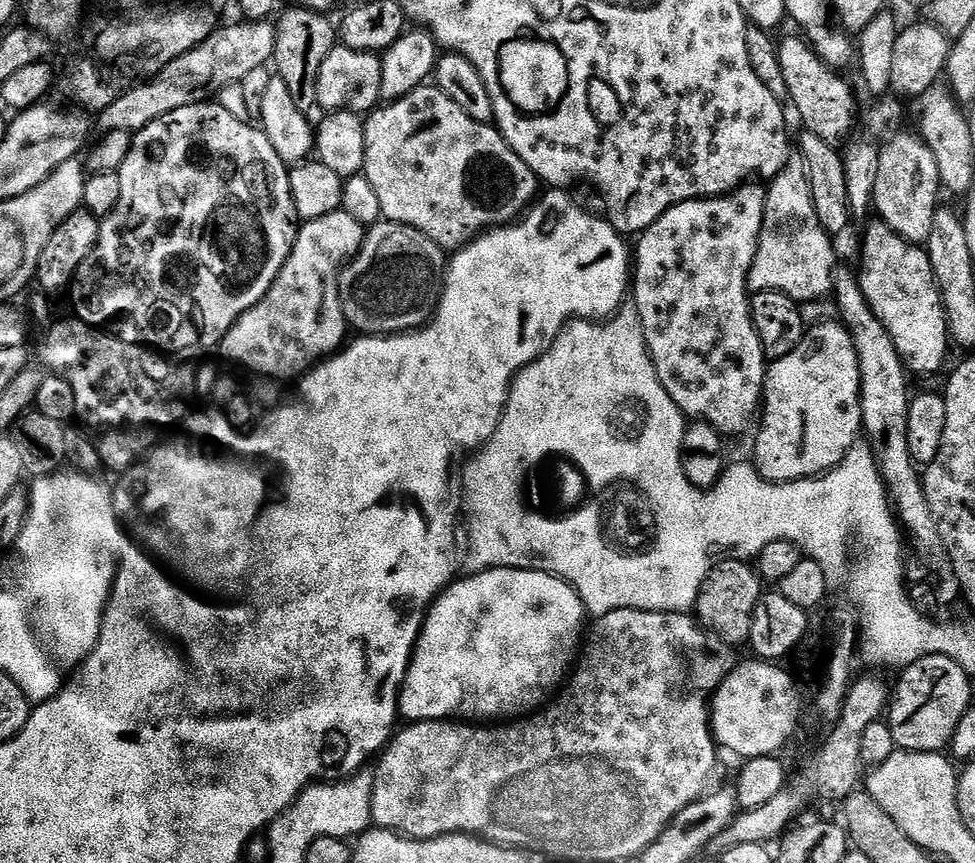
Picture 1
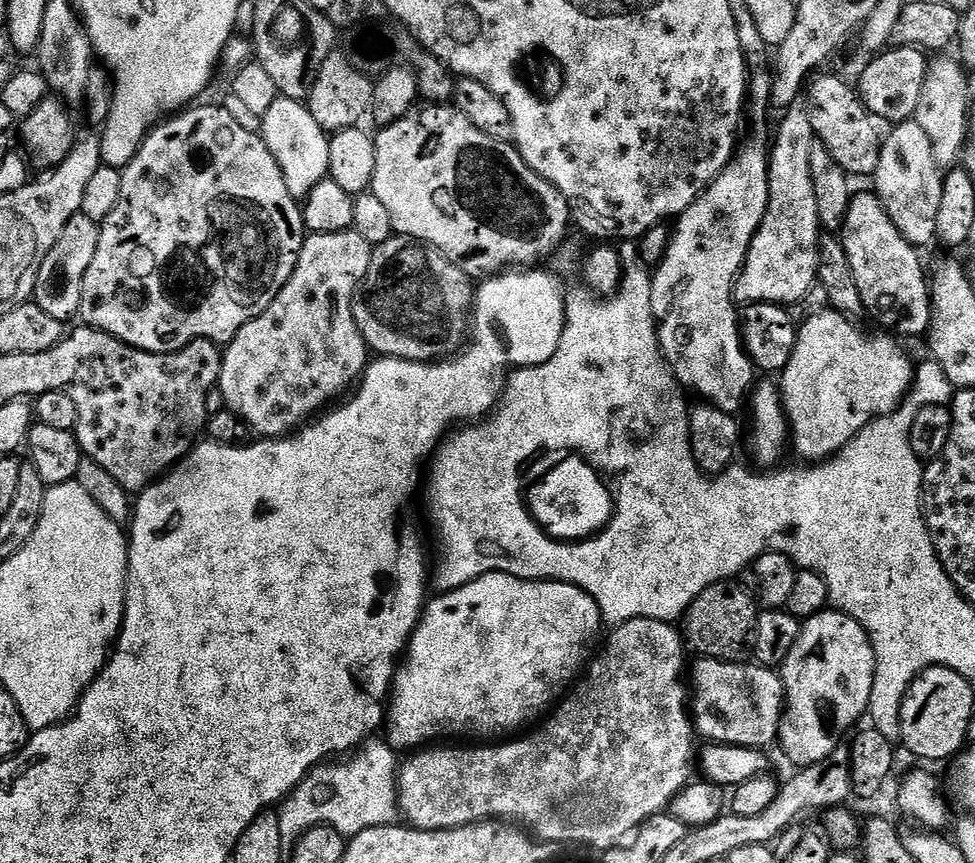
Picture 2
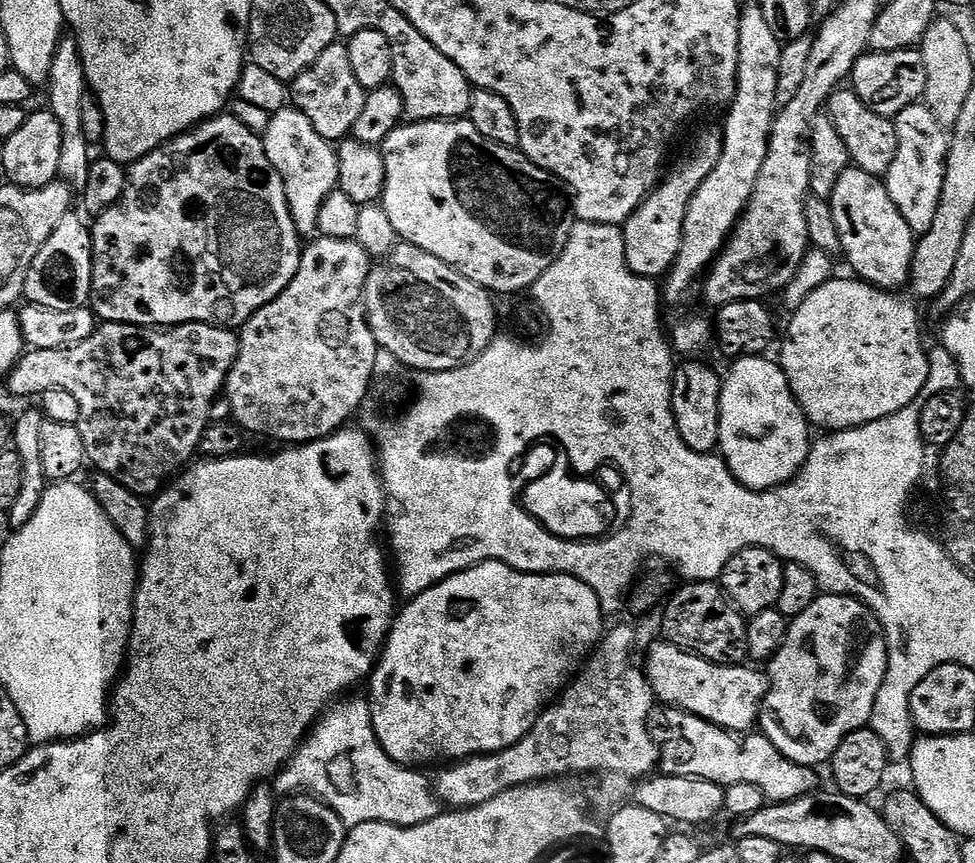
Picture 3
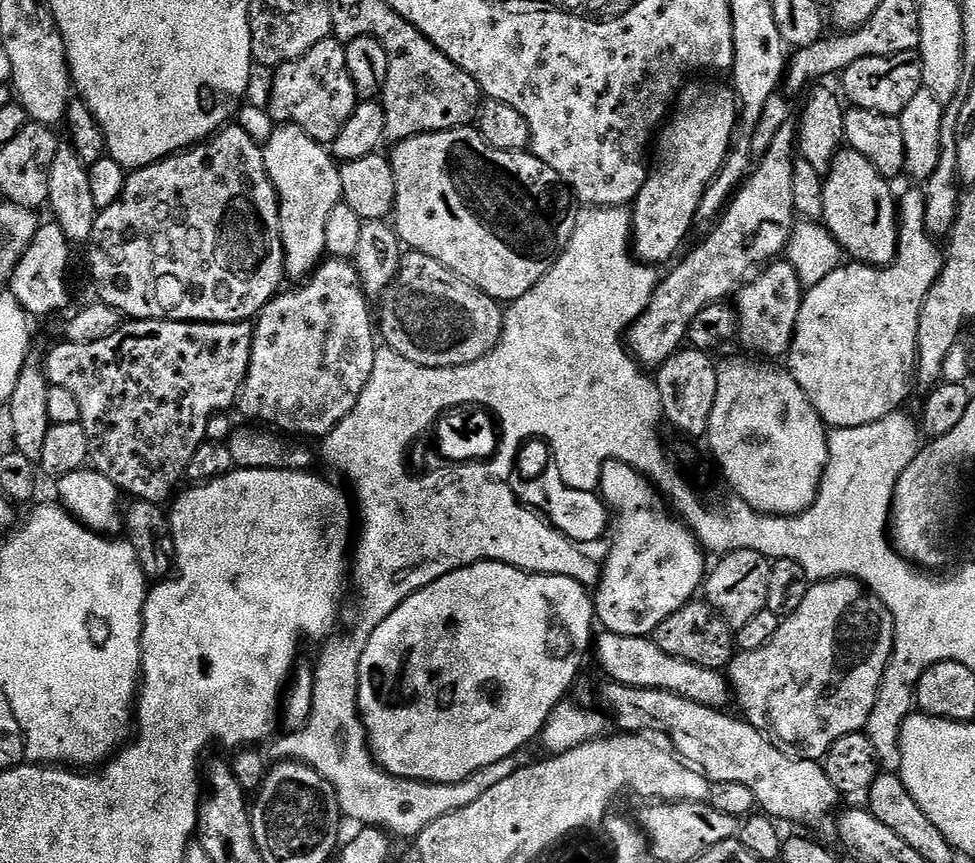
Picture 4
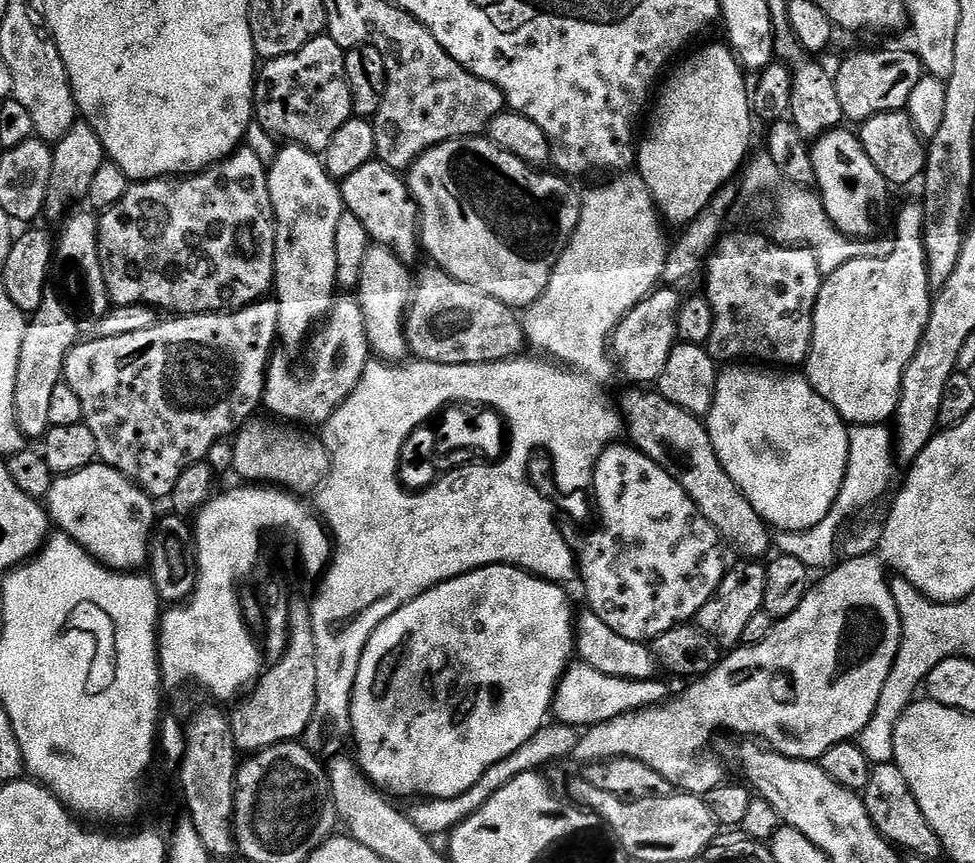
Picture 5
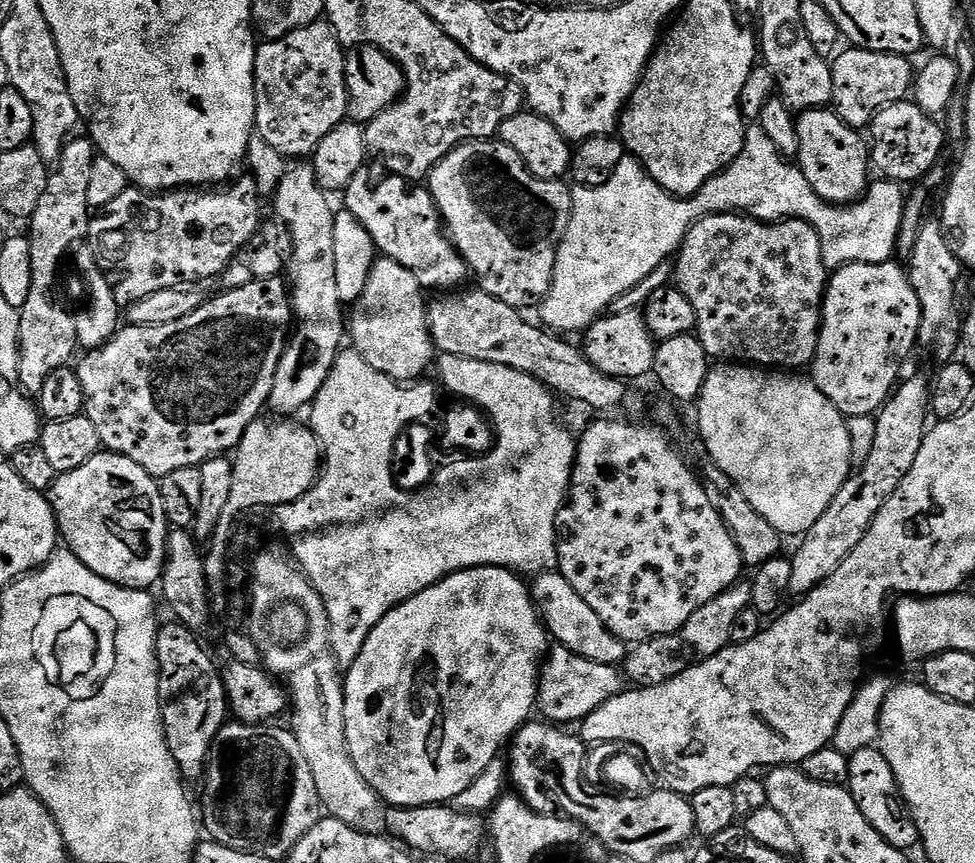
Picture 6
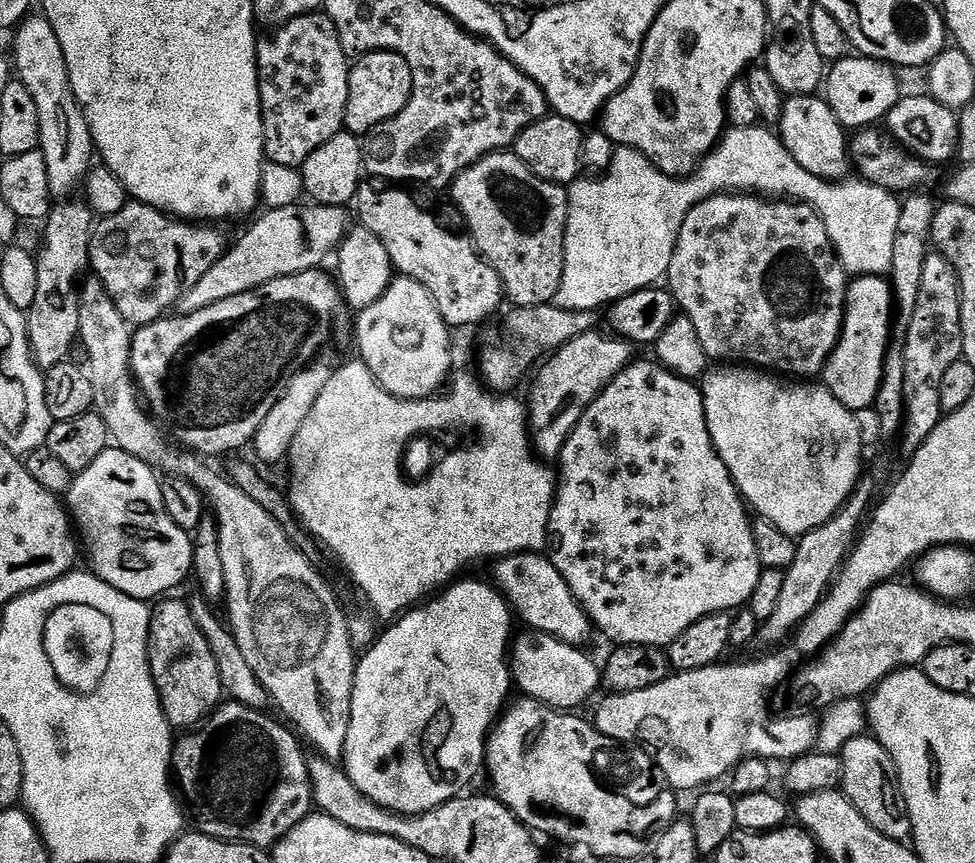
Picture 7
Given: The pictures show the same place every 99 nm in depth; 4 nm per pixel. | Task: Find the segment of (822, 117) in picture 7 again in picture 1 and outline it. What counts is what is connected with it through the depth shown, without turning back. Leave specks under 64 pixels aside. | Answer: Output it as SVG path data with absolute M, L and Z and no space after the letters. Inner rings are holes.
M876 218L864 232L864 245L860 248L858 275L862 294L874 310L878 322L886 326L894 346L904 359L909 373L928 376L944 364L948 356L948 316L936 286L934 270L927 251L921 245L904 240L890 225Z

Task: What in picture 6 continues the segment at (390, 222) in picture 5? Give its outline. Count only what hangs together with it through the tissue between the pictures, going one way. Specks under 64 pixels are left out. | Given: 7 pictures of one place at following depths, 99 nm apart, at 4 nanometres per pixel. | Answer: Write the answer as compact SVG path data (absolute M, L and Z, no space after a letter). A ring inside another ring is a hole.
M368 170L354 174L350 186L342 193L343 207L366 226L370 238L374 238L377 253L398 262L398 266L406 266L406 270L418 278L421 288L437 288L440 294L456 290L452 288L469 279L468 263L446 235L431 192L401 176L388 174L383 178L385 180L379 184Z

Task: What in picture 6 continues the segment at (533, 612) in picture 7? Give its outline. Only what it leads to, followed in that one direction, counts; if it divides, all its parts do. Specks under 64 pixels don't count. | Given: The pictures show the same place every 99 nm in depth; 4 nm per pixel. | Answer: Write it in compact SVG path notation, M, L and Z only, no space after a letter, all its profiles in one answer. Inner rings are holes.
M558 570L541 572L531 581L530 591L536 602L536 611L539 612L544 627L548 629L548 635L559 647L570 650L590 662L610 664L613 666L623 665L626 659L626 645L618 639L590 605L583 600L582 594L566 582L566 578Z

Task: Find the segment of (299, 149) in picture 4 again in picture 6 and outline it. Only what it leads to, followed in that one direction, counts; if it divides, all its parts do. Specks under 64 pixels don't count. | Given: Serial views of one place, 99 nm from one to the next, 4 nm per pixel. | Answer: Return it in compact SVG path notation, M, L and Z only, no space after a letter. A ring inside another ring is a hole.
M300 162L297 164L300 164L297 168L296 165L289 167L288 173L282 178L282 186L278 188L274 197L276 212L280 215L281 222L288 227L289 234L292 235L292 261L290 261L289 264L287 261L286 272L289 272L289 274L292 275L292 280L290 279L292 311L295 319L298 321L294 328L294 335L289 339L288 347L284 349L282 358L278 362L278 374L274 374L274 390L268 399L268 408L271 409L271 411L276 411L277 414L275 415L280 418L295 417L295 412L300 412L303 408L305 411L305 409L311 405L312 401L316 399L316 396L322 390L322 386L326 382L326 378L330 374L330 370L334 366L337 356L339 356L342 351L342 345L340 345L340 343L342 343L343 340L345 343L346 340L346 308L345 305L341 304L340 299L338 298L338 281L334 278L334 222L336 221L336 212L334 211L334 207L332 208L331 202L328 201L331 200L329 193L325 192L324 189L321 188L320 183L317 182L311 163Z

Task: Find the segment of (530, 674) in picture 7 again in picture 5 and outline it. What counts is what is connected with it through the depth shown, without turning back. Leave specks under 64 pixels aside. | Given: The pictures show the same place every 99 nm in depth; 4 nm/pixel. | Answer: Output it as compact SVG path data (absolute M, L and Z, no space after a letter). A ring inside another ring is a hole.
M583 662L569 663L552 698L551 715L559 723L569 724L577 730L593 728L595 724L610 722L627 712L636 712L640 708L652 708L669 699L670 691L660 678L651 680L631 680L630 678L614 678L610 674L602 674L602 670L594 670L594 666Z

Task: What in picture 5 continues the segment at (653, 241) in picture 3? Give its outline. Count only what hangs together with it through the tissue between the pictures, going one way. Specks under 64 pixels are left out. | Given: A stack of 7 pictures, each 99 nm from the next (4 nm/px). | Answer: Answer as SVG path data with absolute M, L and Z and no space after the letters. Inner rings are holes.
M727 43L708 44L705 48L698 49L689 60L683 60L675 65L676 73L663 81L664 89L662 84L655 97L654 107L651 109L652 121L648 124L648 133L645 136L643 133L639 141L634 165L635 171L650 190L656 211L669 225L672 223L677 226L686 225L698 218L698 214L706 210L710 198L718 194L720 187L737 179L750 156L748 147L752 144L752 124L754 125L750 80L747 80L749 77L745 69L740 67Z

